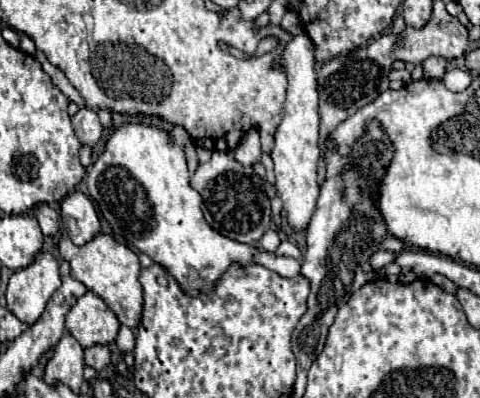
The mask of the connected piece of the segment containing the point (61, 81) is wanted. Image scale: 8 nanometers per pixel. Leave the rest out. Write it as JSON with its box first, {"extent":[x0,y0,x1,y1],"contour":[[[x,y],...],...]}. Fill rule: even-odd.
{"extent":[34,50,84,108],"contour":[[[36,50],[36,54],[34,54],[34,58],[42,64],[42,68],[44,68],[44,72],[52,78],[52,82],[70,98],[70,100],[74,100],[80,108],[84,108],[84,100],[82,100],[82,96],[78,94],[78,90],[68,82],[68,78],[64,76],[64,72],[60,70],[60,68],[56,68],[56,66],[52,66],[50,62],[48,62],[48,58],[44,56],[44,52],[42,50]]]}

